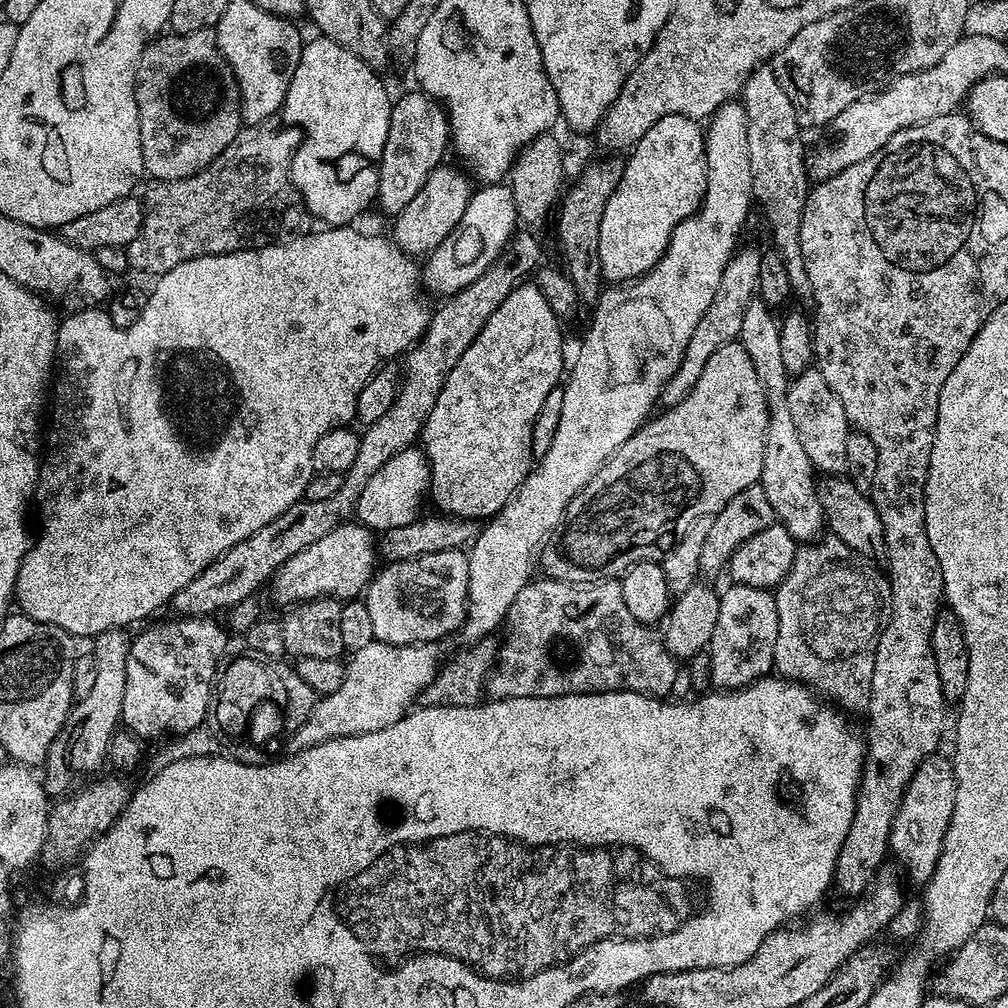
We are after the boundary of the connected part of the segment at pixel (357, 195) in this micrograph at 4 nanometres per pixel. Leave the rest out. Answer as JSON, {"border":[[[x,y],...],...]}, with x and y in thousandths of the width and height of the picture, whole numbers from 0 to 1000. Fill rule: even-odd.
{"border":[[[313,38],[301,45],[298,49],[298,57],[296,58],[296,65],[292,69],[292,77],[288,77],[288,89],[284,89],[284,97],[280,108],[281,122],[286,125],[293,125],[298,128],[300,138],[298,144],[294,147],[294,152],[290,155],[290,183],[292,184],[297,194],[302,198],[302,203],[310,211],[314,219],[322,218],[320,221],[325,224],[345,224],[350,221],[349,218],[361,205],[367,203],[373,197],[373,189],[375,188],[375,177],[377,176],[377,158],[379,157],[379,149],[383,145],[383,133],[387,129],[387,109],[389,108],[389,99],[385,91],[381,88],[381,83],[376,79],[374,68],[369,67],[363,62],[359,62],[359,58],[355,58],[351,54],[347,54],[347,50],[343,50],[339,46],[335,46],[335,42],[330,40],[322,40],[320,38]]]}

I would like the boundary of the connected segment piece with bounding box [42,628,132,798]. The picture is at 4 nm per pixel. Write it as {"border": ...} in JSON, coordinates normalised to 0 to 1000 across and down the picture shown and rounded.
{"border":[[[110,623],[101,625],[90,636],[91,639],[91,680],[83,691],[76,693],[67,707],[62,724],[58,724],[58,732],[50,740],[50,748],[42,759],[42,777],[49,791],[63,792],[76,780],[82,779],[88,772],[94,771],[100,765],[103,754],[108,753],[111,741],[111,729],[120,721],[119,705],[121,704],[121,692],[125,688],[125,653],[129,649],[131,631],[127,623]]]}

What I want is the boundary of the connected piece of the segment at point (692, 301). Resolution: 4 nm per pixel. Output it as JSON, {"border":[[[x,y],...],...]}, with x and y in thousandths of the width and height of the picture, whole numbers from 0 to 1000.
{"border":[[[723,101],[717,103],[711,111],[706,112],[700,123],[700,138],[698,140],[698,158],[702,160],[702,184],[698,189],[698,198],[694,201],[694,207],[685,216],[678,218],[667,229],[667,235],[663,241],[663,247],[659,250],[659,255],[640,274],[626,280],[616,281],[614,284],[600,285],[596,289],[594,298],[590,299],[588,306],[591,307],[587,310],[587,322],[584,323],[583,330],[580,331],[579,338],[575,341],[575,350],[572,351],[571,358],[568,361],[566,358],[565,368],[563,370],[562,380],[559,382],[558,415],[554,415],[554,427],[550,427],[550,438],[546,438],[546,446],[542,446],[542,450],[535,453],[534,459],[525,468],[522,475],[516,479],[516,485],[508,491],[505,500],[497,508],[487,513],[486,518],[477,523],[476,529],[472,531],[472,535],[468,537],[463,545],[465,600],[464,609],[460,612],[458,620],[458,631],[461,631],[461,636],[471,637],[481,634],[488,629],[492,622],[493,626],[503,616],[506,601],[510,597],[510,593],[514,593],[514,585],[521,583],[529,574],[530,568],[528,566],[533,566],[536,546],[540,543],[546,529],[556,523],[556,516],[560,513],[562,502],[569,494],[569,490],[573,490],[573,486],[577,486],[577,482],[581,482],[581,478],[585,478],[585,474],[589,474],[589,470],[593,470],[595,463],[611,449],[613,442],[617,442],[617,438],[621,438],[626,435],[635,426],[636,421],[644,416],[645,410],[648,408],[646,405],[652,404],[655,391],[659,388],[659,380],[673,367],[673,363],[677,359],[677,351],[685,339],[685,331],[688,331],[688,323],[692,323],[696,312],[702,307],[704,300],[708,300],[708,292],[716,280],[716,268],[720,268],[727,250],[731,249],[732,241],[730,242],[730,237],[734,234],[734,225],[738,222],[742,205],[748,202],[741,133],[742,122],[740,121],[737,102]]]}

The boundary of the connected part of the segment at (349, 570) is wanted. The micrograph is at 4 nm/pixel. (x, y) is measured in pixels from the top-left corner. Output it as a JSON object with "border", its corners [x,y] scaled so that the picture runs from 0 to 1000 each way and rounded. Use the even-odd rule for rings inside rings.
{"border":[[[356,518],[336,520],[323,534],[315,534],[312,542],[304,542],[288,554],[268,576],[270,591],[281,601],[293,601],[302,595],[328,591],[338,597],[354,594],[364,584],[374,566],[375,536],[369,525]]]}

